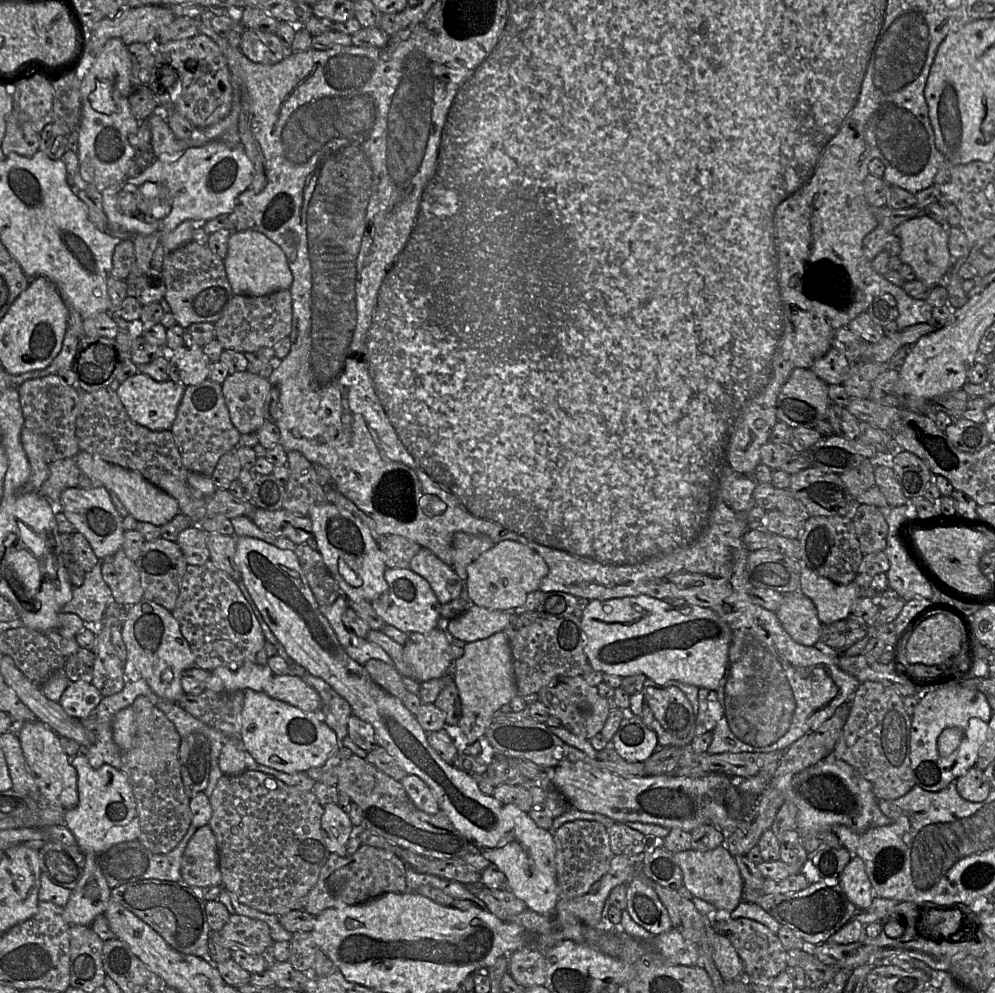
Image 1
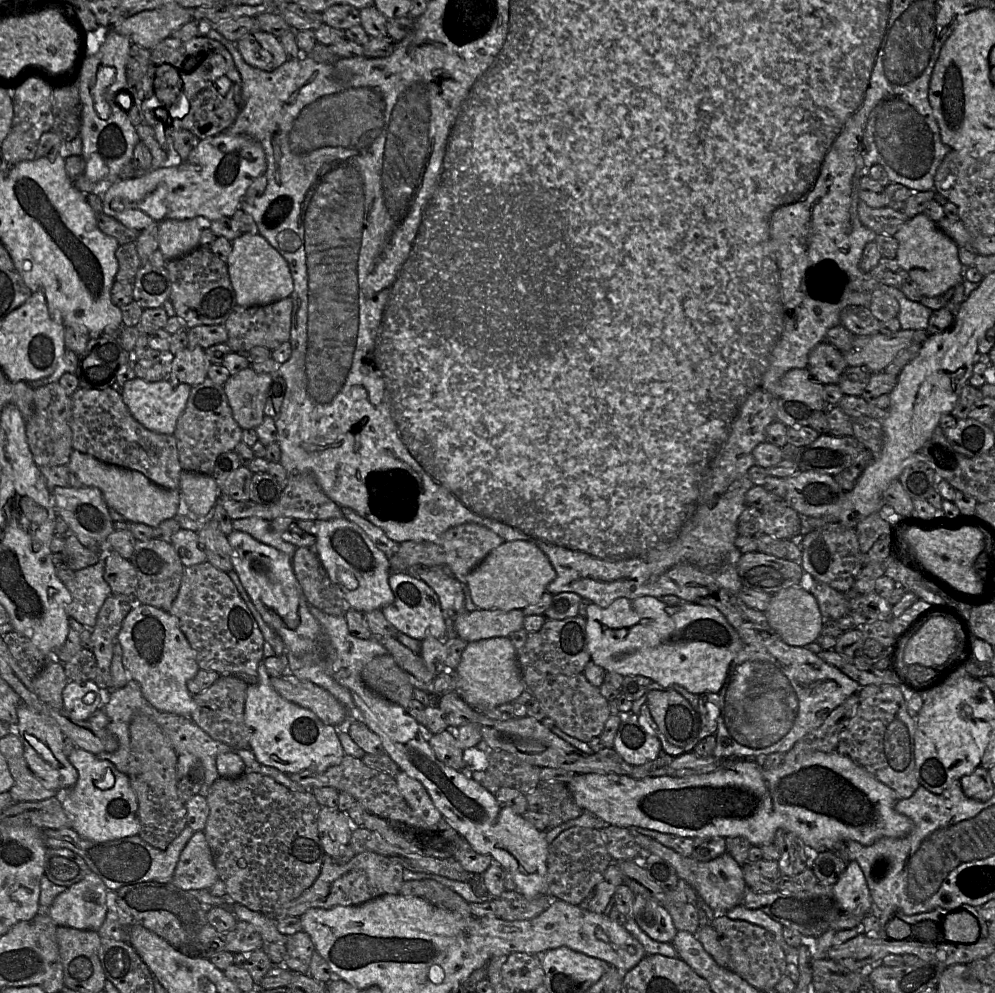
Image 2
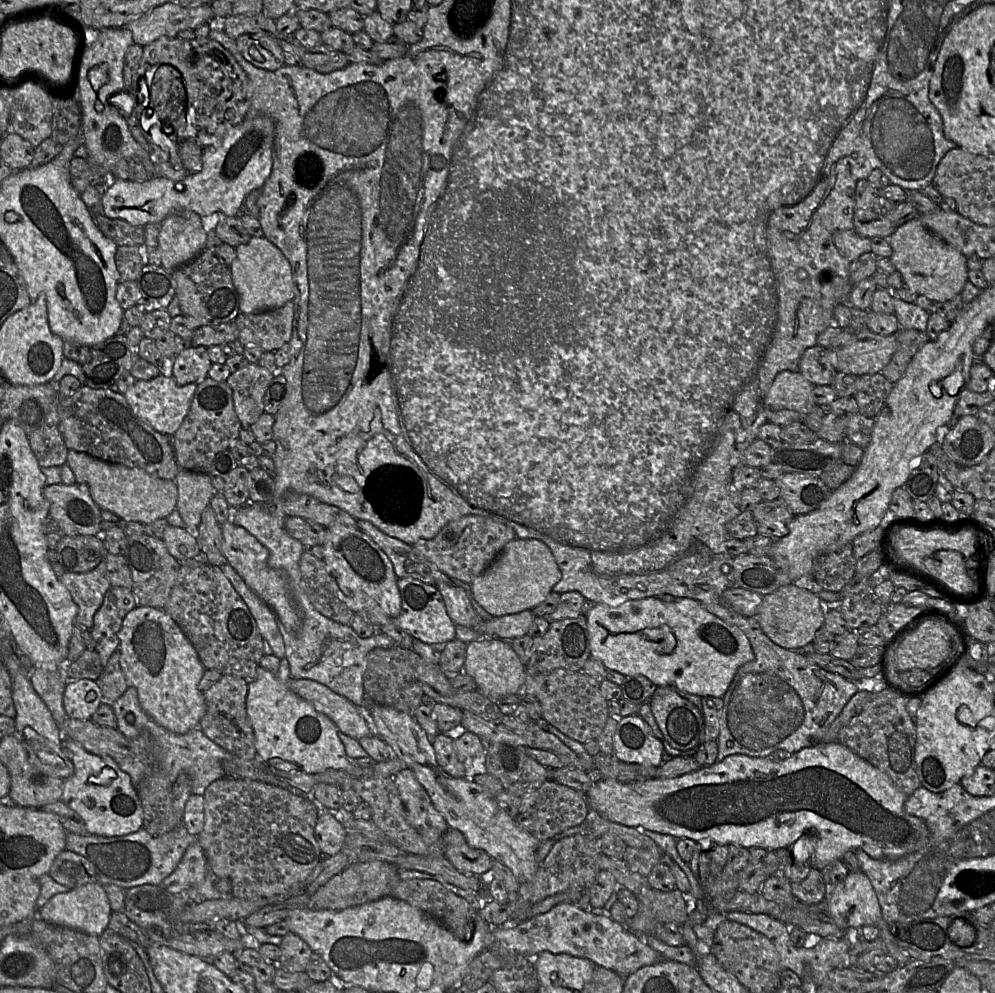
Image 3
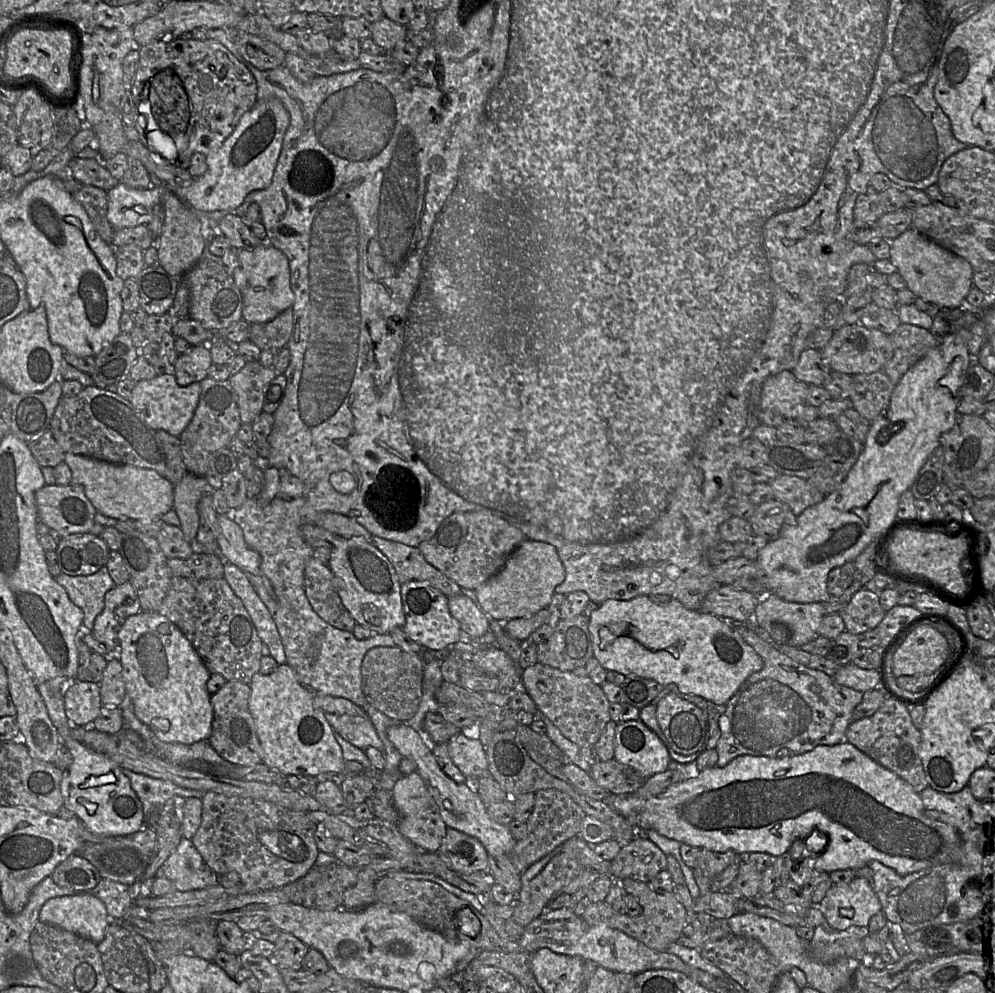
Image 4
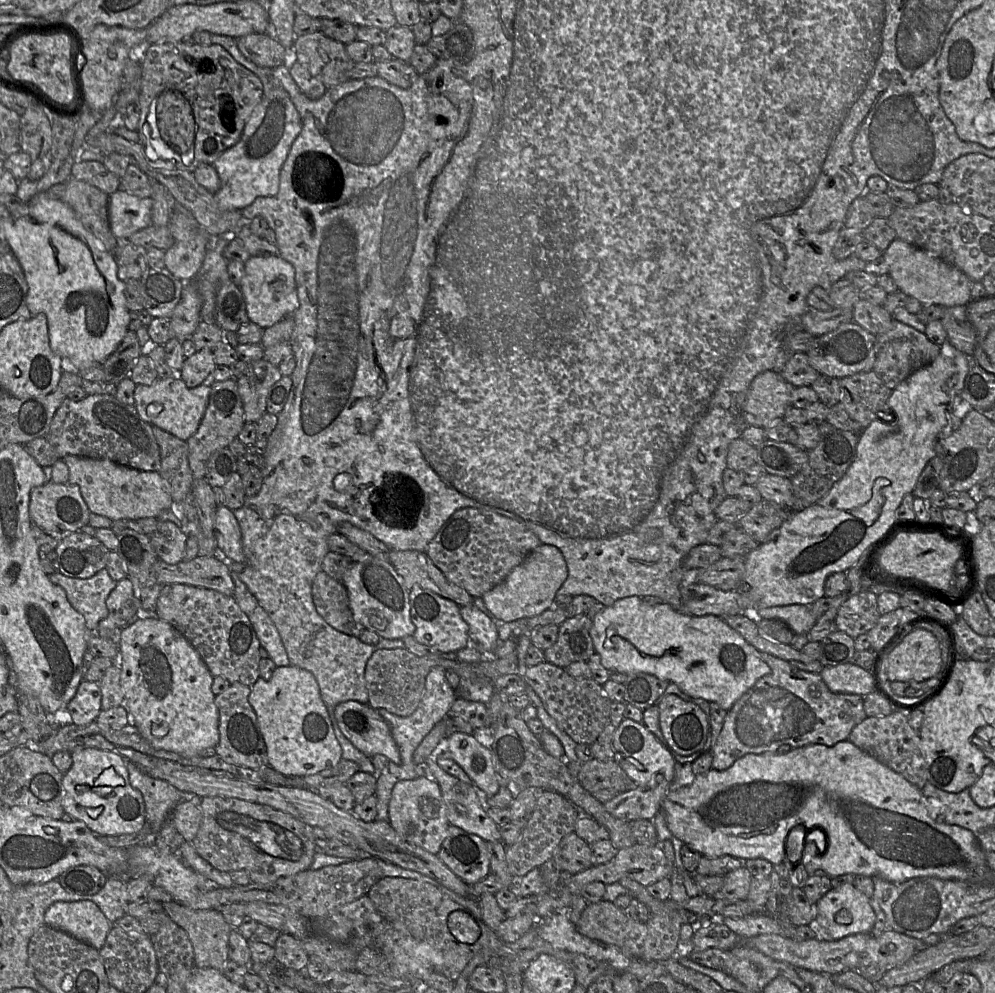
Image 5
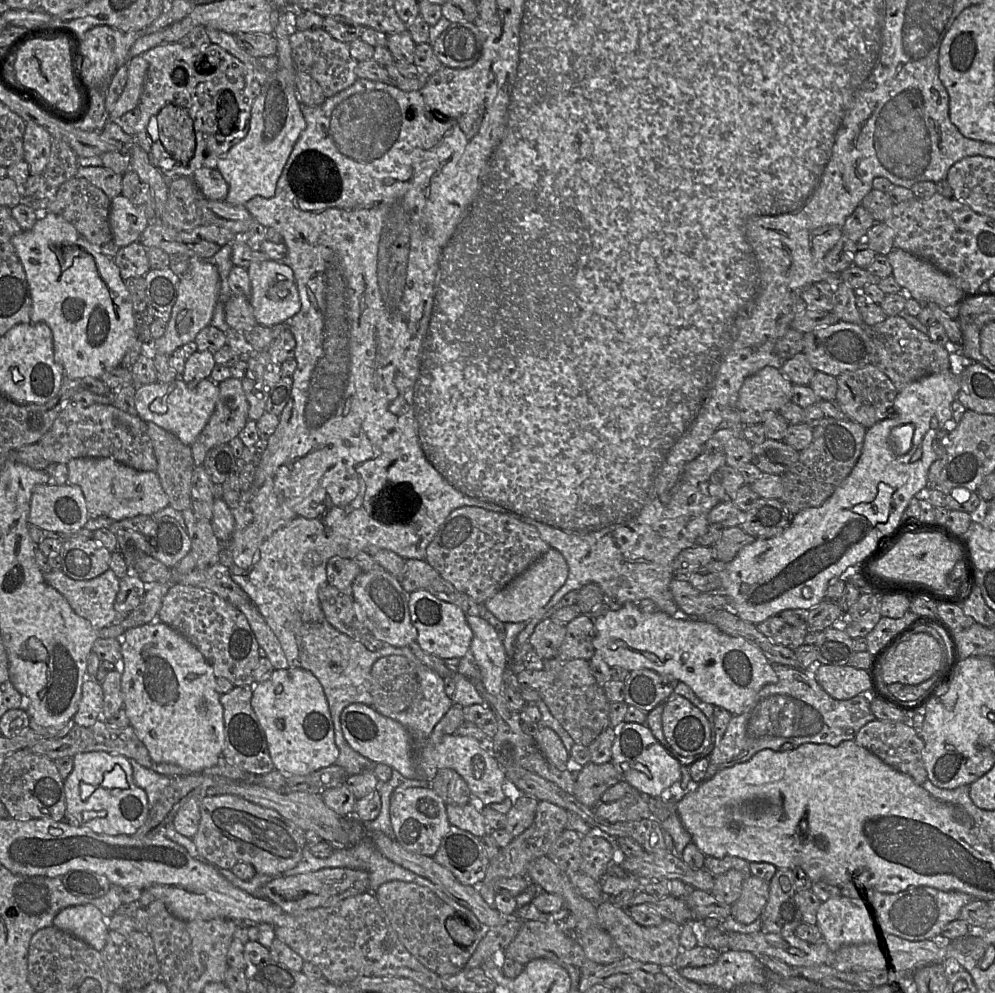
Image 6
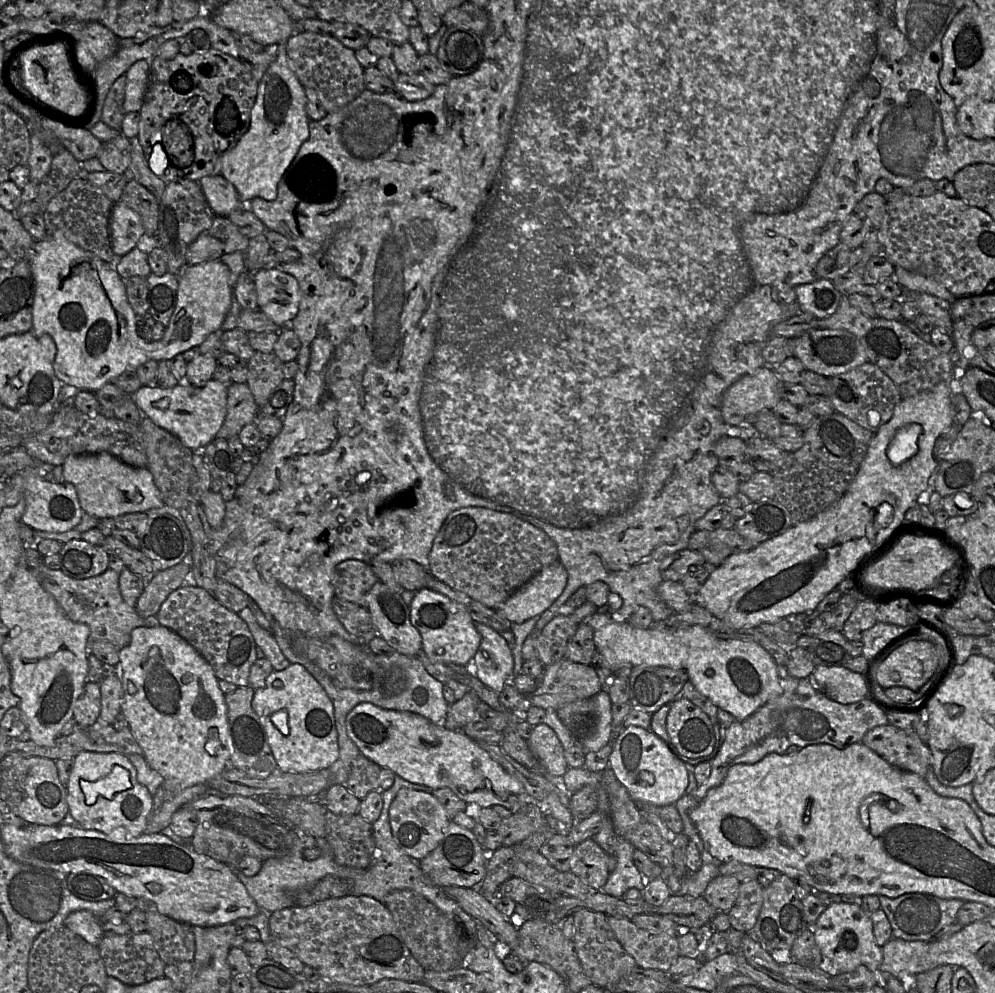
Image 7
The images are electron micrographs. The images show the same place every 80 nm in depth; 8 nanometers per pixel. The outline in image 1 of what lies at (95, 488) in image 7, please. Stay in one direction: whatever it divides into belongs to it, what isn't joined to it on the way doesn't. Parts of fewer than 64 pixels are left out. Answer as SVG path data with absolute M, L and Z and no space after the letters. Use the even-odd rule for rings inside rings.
M79 451L75 460L80 471L92 480L93 487L104 486L108 491L114 492L137 521L149 522L160 527L180 513L177 500L150 483L138 471L108 463L85 451Z

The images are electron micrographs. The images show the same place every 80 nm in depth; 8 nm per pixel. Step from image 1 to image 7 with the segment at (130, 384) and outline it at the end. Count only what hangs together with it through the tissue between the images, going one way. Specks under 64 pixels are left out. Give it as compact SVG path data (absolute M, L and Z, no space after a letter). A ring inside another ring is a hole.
M214 379L202 388L188 384L186 380L172 388L143 385L132 397L143 416L176 436L186 447L199 452L216 438L224 422L227 413L227 385Z

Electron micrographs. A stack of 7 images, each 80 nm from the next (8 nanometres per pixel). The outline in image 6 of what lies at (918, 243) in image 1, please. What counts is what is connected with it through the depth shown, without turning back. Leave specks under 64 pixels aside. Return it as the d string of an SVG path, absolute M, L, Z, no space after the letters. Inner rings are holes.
M893 248L887 255L887 258L892 267L892 276L908 297L912 297L923 304L934 302L942 306L950 306L959 305L966 296L966 294L955 285L949 275L940 271L929 261L899 248Z

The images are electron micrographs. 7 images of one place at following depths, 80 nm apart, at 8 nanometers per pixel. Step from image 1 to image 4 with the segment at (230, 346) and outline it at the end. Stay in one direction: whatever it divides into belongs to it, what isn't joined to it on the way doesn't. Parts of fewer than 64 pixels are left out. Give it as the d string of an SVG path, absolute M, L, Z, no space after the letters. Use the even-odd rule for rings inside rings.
M288 308L266 323L250 323L249 341L259 349L281 349L288 345L293 331L293 309Z

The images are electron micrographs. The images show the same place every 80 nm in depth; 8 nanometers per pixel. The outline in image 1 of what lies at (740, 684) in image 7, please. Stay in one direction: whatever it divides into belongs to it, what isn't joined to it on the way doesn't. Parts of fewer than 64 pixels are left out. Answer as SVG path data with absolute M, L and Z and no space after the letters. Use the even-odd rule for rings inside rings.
M628 596L610 600L593 600L580 618L585 634L584 652L589 664L604 674L629 677L643 674L658 685L679 681L716 691L724 676L731 643L729 626L712 610L685 604L674 607L650 596Z

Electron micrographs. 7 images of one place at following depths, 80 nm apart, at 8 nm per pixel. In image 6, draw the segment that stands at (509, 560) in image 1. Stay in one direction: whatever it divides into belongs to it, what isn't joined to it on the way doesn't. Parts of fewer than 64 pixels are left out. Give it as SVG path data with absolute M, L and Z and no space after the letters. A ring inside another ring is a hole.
M550 548L522 574L481 605L503 623L528 622L548 604L553 595L564 585L567 577L566 559L558 550Z

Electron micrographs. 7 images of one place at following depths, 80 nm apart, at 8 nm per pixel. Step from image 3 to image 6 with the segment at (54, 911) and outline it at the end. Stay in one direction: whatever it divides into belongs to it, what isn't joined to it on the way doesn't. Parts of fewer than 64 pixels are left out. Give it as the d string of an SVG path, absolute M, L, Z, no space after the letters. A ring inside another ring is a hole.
M82 904L61 910L54 918L53 927L70 933L101 952L109 933L107 922L96 906Z

